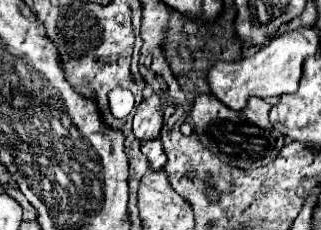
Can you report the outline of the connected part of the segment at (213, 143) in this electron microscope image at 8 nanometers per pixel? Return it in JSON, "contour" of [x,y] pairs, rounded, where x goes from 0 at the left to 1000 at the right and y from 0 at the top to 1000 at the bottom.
{"contour":[[[626,409],[614,417],[595,478],[601,565],[626,600],[626,626],[701,713],[751,739],[813,730],[844,713],[888,635],[888,591],[857,574],[838,530],[838,478],[844,452],[813,426],[782,426],[757,487],[720,487],[713,470],[695,470],[695,452],[682,452],[682,435],[670,435],[657,409]]]}

